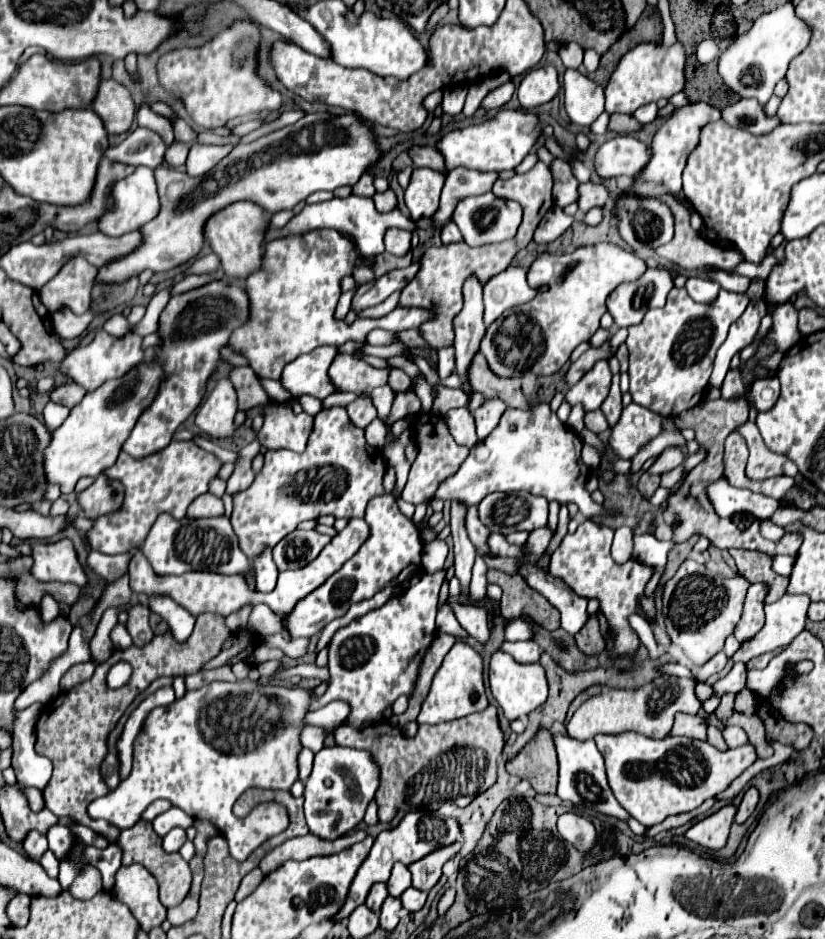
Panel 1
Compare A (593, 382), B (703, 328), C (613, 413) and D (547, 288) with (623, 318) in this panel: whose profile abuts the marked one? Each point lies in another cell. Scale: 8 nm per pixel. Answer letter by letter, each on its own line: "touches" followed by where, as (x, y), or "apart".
A: apart
B: touches (653, 308)
C: apart
D: touches (621, 284)

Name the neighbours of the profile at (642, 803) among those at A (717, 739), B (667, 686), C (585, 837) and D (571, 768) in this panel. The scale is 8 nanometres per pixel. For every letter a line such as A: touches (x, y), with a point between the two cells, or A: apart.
A: touches (716, 747)
B: touches (634, 732)
C: apart
D: touches (608, 780)

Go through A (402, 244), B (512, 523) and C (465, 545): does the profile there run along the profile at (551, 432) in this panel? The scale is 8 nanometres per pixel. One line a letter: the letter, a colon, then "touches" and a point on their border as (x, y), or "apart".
A: apart
B: touches (514, 491)
C: touches (461, 502)

